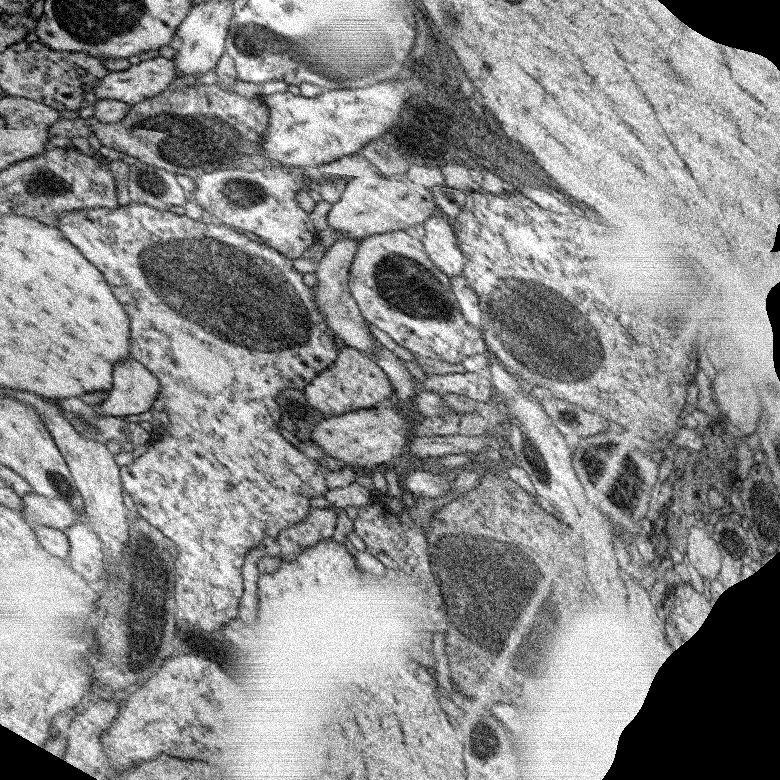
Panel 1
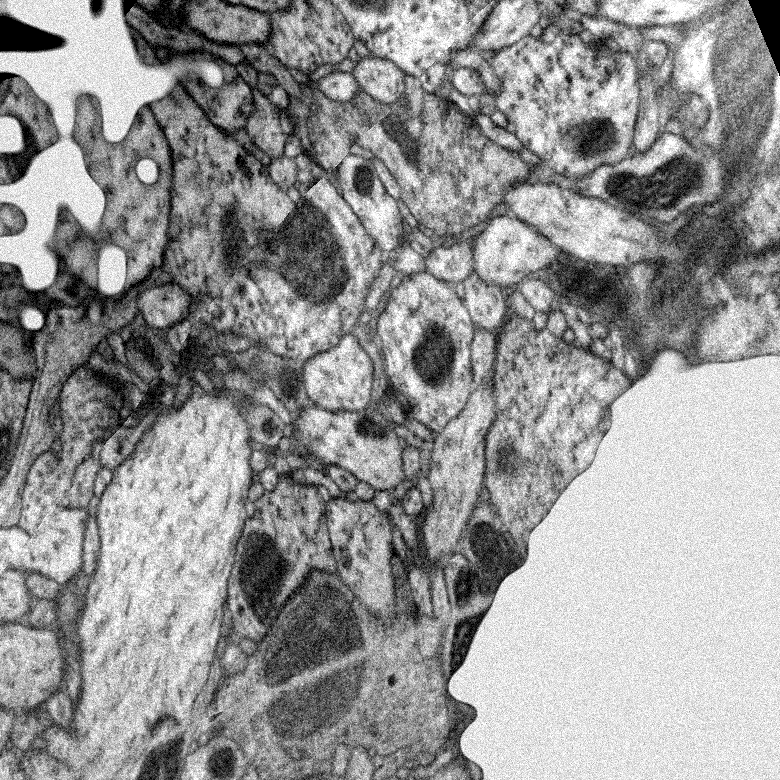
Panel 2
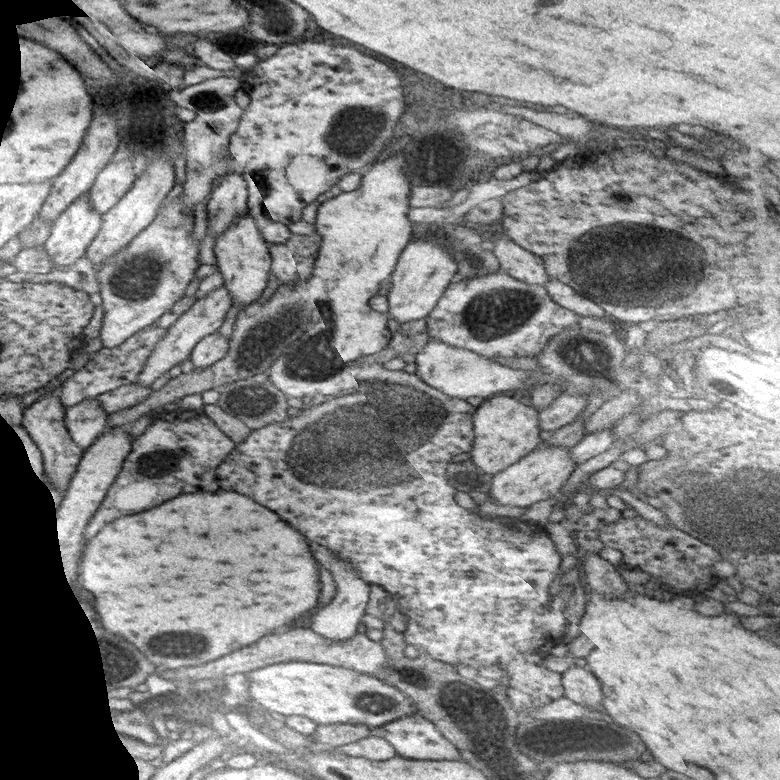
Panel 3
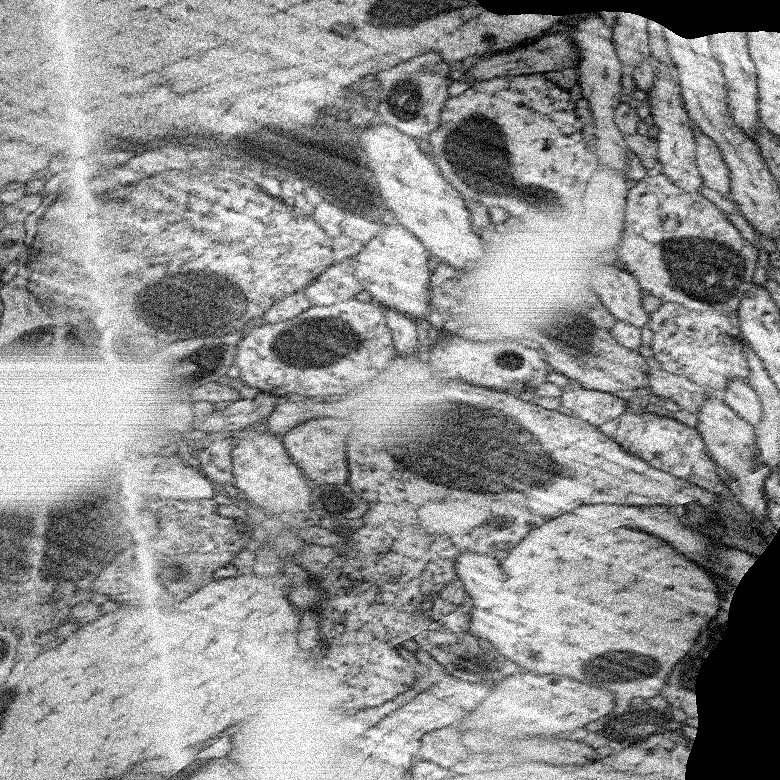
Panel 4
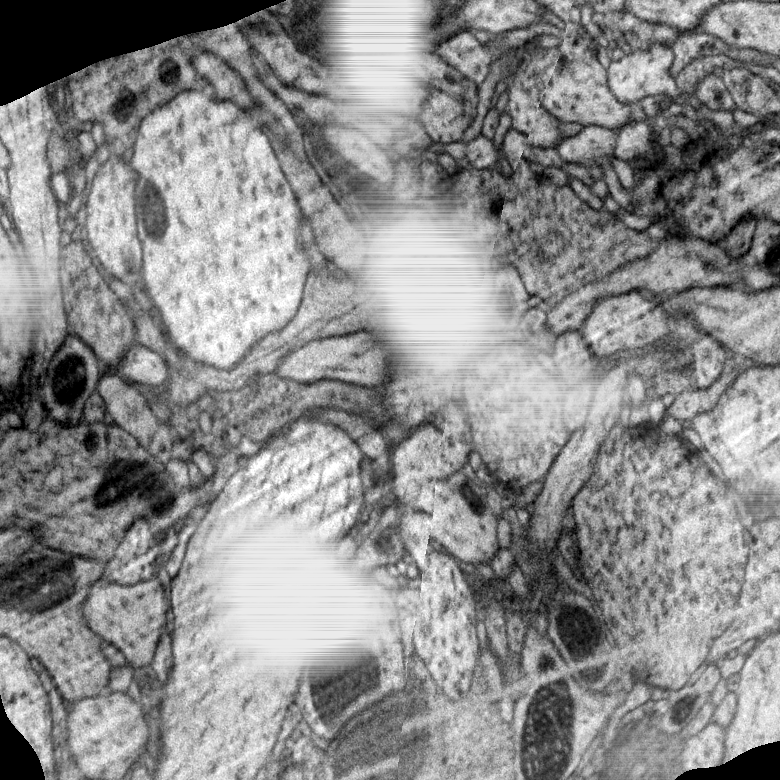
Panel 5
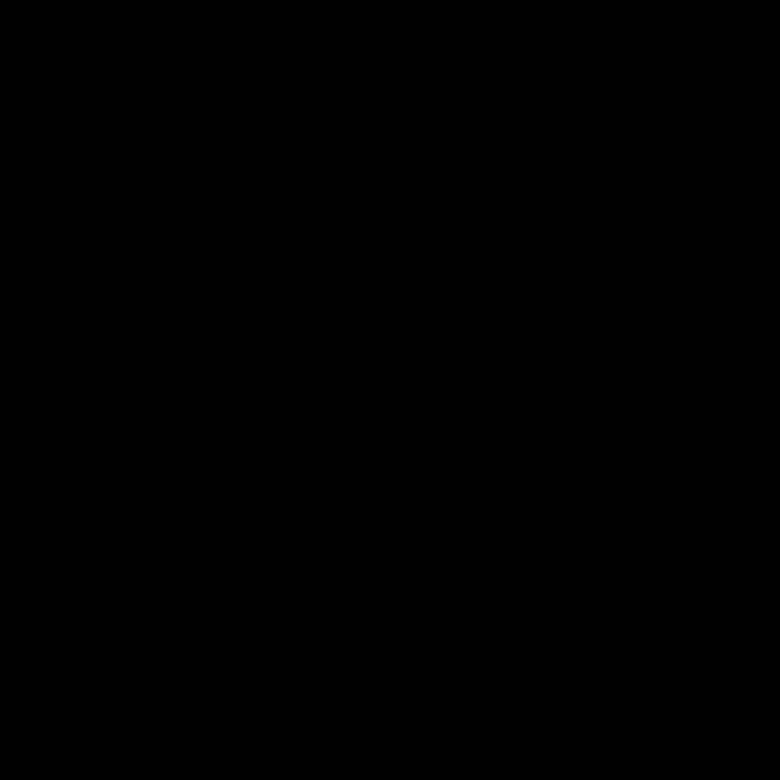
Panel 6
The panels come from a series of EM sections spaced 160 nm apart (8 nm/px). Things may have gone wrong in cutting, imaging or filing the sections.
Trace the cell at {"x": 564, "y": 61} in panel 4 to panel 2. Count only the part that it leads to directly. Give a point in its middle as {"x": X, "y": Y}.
{"x": 646, "y": 130}

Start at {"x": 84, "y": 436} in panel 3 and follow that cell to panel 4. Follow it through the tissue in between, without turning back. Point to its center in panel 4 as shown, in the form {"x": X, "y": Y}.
{"x": 739, "y": 396}

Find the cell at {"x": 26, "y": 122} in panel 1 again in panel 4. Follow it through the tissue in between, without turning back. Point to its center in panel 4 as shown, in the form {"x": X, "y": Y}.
{"x": 689, "y": 395}

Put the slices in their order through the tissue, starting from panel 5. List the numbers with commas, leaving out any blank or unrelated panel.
5, 2, 4, 1, 3

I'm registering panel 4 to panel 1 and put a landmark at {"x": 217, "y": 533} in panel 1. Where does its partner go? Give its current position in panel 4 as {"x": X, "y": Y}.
{"x": 344, "y": 655}

